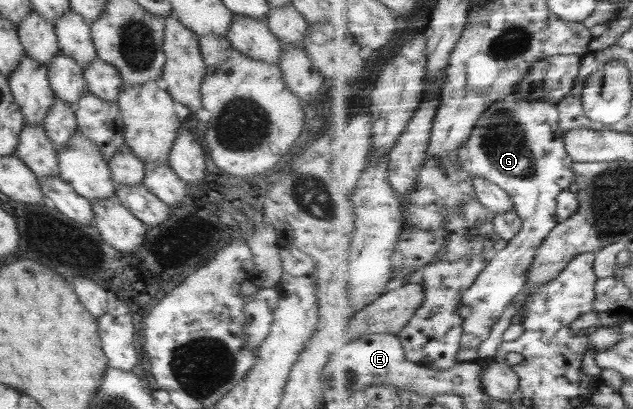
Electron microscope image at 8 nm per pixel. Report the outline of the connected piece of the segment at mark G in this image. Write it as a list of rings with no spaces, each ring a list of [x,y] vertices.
[[[510,95],[484,113],[472,139],[460,149],[462,167],[506,189],[513,196],[524,221],[523,231],[504,251],[496,253],[484,273],[463,296],[458,309],[465,318],[461,348],[479,348],[489,339],[493,325],[529,283],[529,273],[537,261],[541,245],[546,244],[549,235],[561,223],[557,215],[558,200],[576,180],[576,161],[568,152],[560,113],[557,103],[529,101],[526,97]]]

